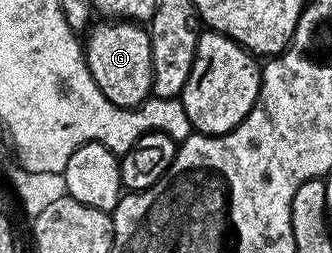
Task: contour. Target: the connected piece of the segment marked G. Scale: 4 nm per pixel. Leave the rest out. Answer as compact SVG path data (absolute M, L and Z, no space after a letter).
M138 21L98 22L91 26L84 39L88 69L108 101L121 107L138 107L151 98L154 86L150 32Z

